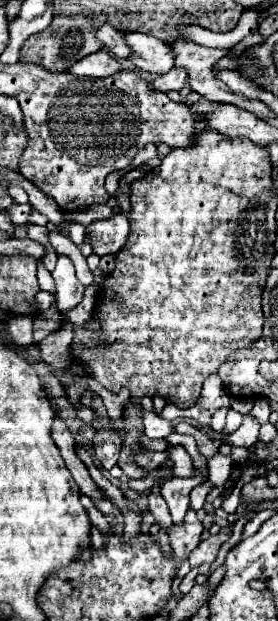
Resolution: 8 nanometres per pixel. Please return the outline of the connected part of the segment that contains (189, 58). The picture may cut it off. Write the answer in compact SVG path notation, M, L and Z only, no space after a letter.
M173 40L169 46L175 56L175 66L189 70L189 84L195 92L203 94L207 100L229 104L231 90L213 76L213 64L223 58L227 50L205 48L189 40Z

